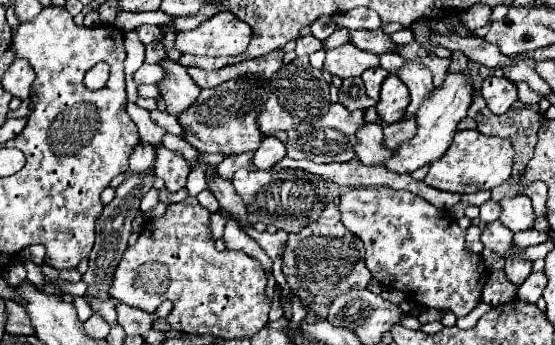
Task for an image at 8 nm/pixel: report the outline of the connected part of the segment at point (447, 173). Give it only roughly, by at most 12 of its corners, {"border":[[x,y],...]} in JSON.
{"border":[[456,131],[426,185],[472,193],[512,173],[508,139]]}

